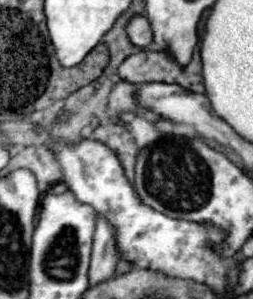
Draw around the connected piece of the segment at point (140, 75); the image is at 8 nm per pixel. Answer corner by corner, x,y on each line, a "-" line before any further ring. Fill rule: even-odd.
198,49
194,51
194,57
186,67
176,65
176,61
172,61
168,53
138,51
138,53
130,55
118,67
118,75
124,81
136,83
136,85
148,83
148,81
160,81
160,83
184,85
184,89
192,89
194,93
204,91

